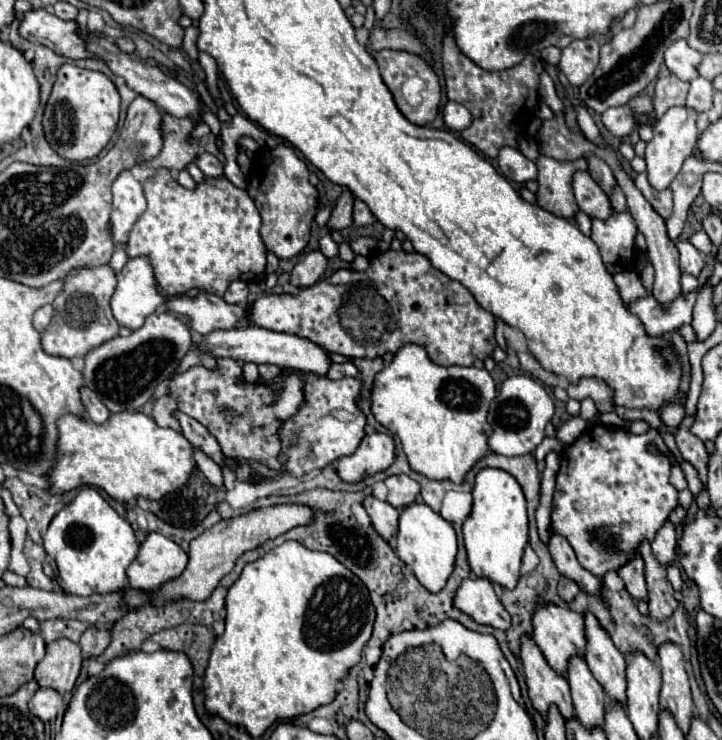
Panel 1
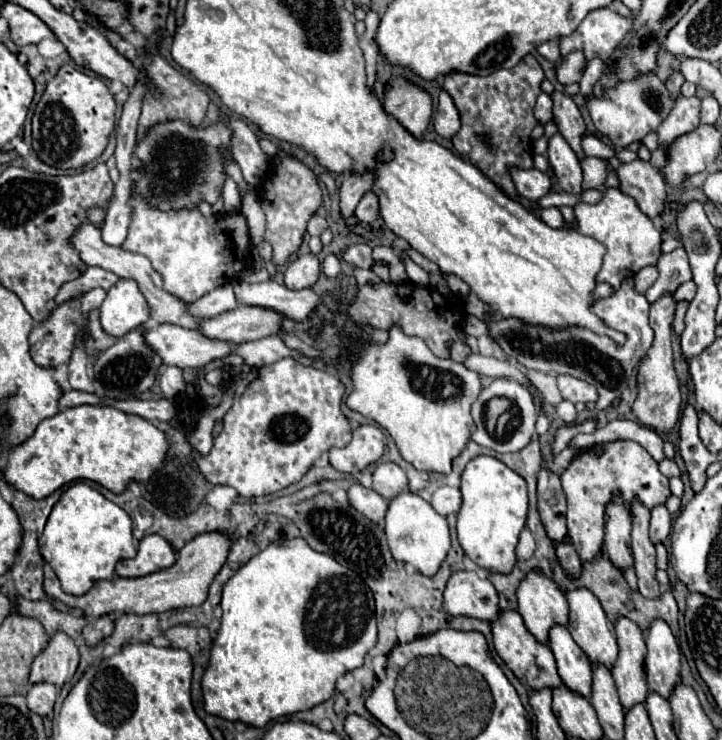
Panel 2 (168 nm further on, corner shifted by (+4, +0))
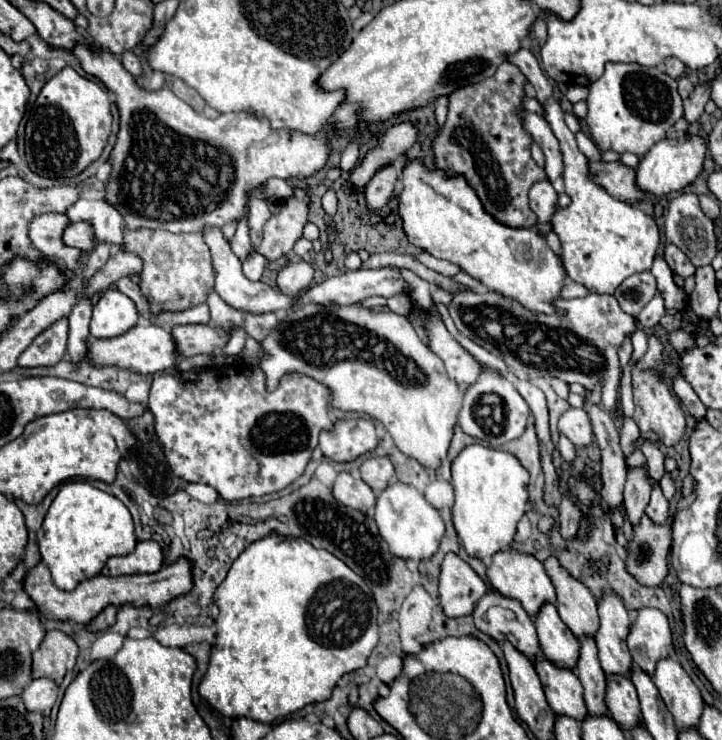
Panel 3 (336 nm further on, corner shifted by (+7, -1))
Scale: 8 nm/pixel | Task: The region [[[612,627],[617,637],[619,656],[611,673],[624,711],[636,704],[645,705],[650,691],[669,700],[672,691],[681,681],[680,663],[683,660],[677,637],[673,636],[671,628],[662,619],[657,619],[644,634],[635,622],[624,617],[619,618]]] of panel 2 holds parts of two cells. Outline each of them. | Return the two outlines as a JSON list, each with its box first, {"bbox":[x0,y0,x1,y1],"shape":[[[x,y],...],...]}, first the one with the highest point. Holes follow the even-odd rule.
[{"bbox":[611,617,651,711],"shape":[[[624,617],[619,618],[612,627],[617,637],[619,656],[611,673],[620,703],[627,711],[636,704],[645,705],[651,691],[646,677],[645,635],[635,622]]]},{"bbox":[644,619,683,700],"shape":[[[657,619],[654,620],[652,626],[644,634],[647,649],[645,667],[648,689],[655,694],[660,694],[666,700],[669,700],[672,691],[681,681],[680,663],[683,660],[681,650],[678,647],[677,637],[673,636],[670,629],[666,622],[662,621],[662,619]]]}]

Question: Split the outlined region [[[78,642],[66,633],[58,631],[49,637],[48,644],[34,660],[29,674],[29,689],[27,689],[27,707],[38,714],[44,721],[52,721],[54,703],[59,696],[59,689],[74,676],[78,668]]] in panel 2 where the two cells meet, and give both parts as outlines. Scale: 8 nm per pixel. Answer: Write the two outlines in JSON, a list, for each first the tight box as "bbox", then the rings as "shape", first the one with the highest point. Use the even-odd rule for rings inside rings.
[{"bbox":[29,631,78,689],"shape":[[[58,631],[49,637],[48,644],[34,660],[29,685],[49,683],[61,689],[78,668],[78,642]]]},{"bbox":[27,683,59,721],"shape":[[[49,683],[31,685],[27,689],[27,707],[31,712],[38,714],[44,721],[52,721],[54,703],[59,696],[59,689]]]}]

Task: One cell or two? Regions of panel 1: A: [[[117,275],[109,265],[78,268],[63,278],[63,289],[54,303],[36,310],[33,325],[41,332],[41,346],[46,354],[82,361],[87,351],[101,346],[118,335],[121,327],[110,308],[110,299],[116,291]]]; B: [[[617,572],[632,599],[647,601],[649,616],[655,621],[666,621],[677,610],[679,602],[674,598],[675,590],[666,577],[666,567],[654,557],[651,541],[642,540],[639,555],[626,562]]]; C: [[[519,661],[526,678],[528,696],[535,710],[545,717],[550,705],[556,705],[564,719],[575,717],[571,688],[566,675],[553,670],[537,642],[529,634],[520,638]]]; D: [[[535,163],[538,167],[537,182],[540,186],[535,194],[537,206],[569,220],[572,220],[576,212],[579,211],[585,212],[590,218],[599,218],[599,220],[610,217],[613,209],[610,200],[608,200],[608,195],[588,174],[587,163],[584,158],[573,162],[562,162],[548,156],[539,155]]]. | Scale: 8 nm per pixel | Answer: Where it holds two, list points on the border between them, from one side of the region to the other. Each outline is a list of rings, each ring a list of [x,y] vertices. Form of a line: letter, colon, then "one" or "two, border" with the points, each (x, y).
A: two, border (51, 304), (51, 319), (41, 333)
B: two, border (639, 554), (643, 561), (647, 601)
C: one
D: two, border (586, 171), (578, 169), (571, 176), (571, 190), (579, 210)

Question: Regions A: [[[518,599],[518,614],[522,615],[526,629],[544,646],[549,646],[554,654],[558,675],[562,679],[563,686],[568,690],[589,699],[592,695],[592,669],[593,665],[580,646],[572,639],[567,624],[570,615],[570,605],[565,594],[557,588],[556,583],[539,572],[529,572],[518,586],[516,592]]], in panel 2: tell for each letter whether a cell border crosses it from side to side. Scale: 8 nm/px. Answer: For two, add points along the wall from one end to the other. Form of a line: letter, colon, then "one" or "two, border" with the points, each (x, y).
A: two, border (566, 627), (564, 625), (556, 625), (549, 632), (549, 645)

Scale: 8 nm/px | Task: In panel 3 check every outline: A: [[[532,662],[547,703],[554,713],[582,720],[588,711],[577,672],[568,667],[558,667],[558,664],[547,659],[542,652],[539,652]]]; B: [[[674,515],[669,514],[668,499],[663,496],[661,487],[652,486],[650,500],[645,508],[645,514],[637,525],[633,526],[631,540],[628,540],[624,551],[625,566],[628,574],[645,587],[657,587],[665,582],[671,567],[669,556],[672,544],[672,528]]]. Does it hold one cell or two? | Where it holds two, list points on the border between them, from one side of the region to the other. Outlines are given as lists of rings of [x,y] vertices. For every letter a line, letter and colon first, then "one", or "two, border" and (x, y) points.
A: one
B: two, border (645, 514), (658, 523), (663, 522), (670, 516)

